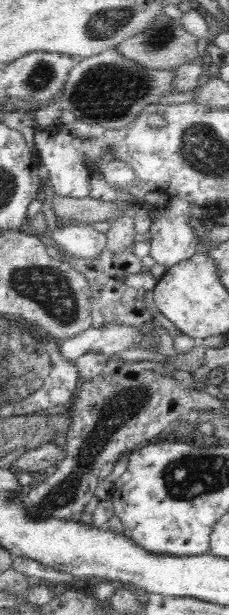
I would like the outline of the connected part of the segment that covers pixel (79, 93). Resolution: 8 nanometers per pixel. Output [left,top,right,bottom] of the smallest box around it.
[36,48,177,129]

